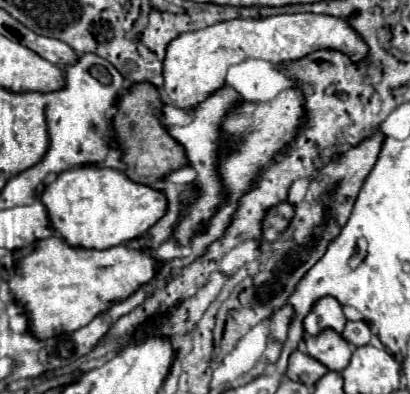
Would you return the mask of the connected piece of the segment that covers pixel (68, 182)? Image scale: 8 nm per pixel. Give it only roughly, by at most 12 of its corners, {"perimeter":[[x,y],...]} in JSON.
{"perimeter":[[78,167],[40,195],[70,247],[144,235],[162,191],[122,171]]}

